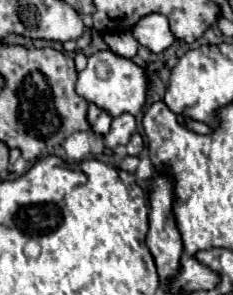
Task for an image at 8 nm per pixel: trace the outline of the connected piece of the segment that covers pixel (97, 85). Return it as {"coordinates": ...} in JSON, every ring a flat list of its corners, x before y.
{"coordinates":[[103,49,93,53,89,57,87,67,79,73,77,93,85,97,89,103,95,103,101,109,105,109,111,117,117,117,121,113,137,115,147,101,147,85,149,85,149,79,143,67,135,65,131,59,115,55,109,49]]}

